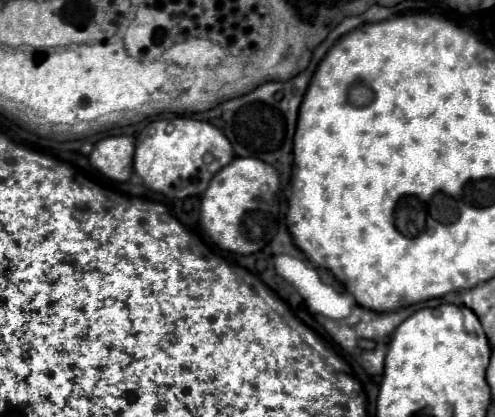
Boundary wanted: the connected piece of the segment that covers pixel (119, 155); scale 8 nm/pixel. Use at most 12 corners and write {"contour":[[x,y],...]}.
{"contour":[[134,139],[98,141],[90,165],[118,183],[130,179]]}

